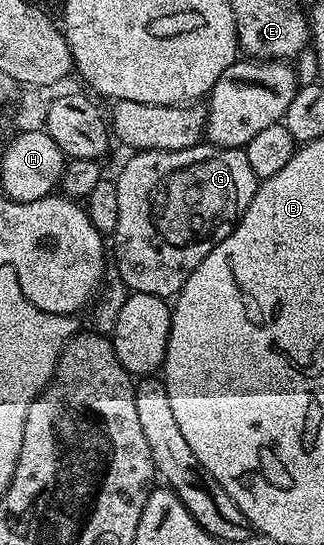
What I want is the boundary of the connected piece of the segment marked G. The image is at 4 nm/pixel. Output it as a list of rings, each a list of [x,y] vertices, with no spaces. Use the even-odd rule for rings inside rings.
[[[202,142],[194,148],[187,150],[175,150],[174,152],[138,152],[134,151],[133,156],[121,168],[121,173],[115,176],[115,183],[119,190],[119,222],[115,225],[115,230],[111,234],[111,256],[117,259],[116,275],[123,281],[129,292],[142,292],[143,294],[155,294],[166,298],[176,297],[181,287],[187,282],[187,278],[211,254],[211,250],[227,234],[231,234],[234,224],[240,220],[241,216],[247,210],[251,198],[257,192],[259,177],[255,170],[251,170],[251,162],[247,162],[247,154],[244,148],[216,148],[214,144]]]

